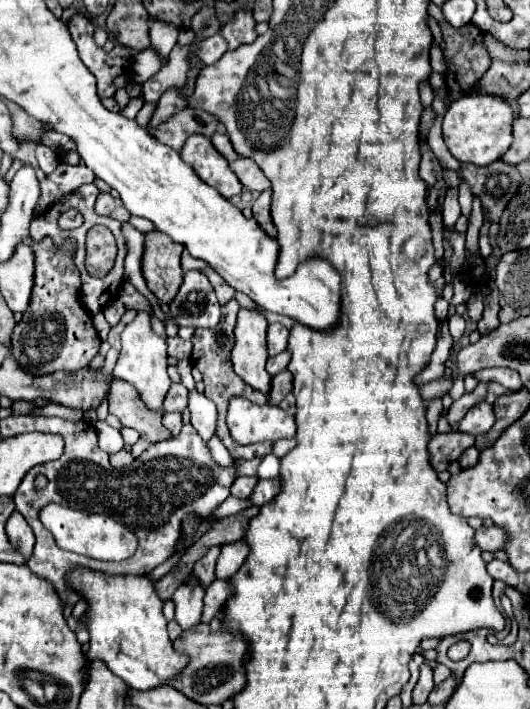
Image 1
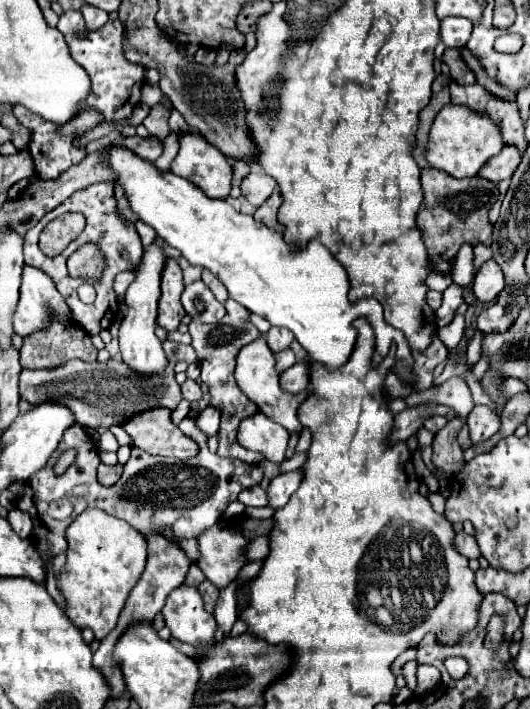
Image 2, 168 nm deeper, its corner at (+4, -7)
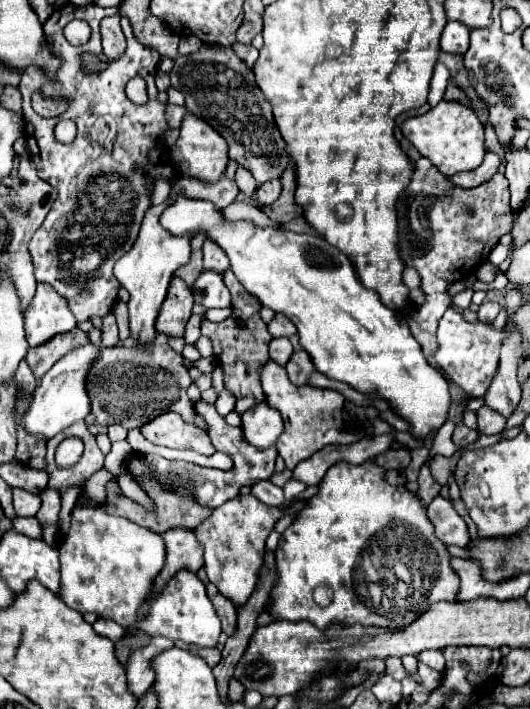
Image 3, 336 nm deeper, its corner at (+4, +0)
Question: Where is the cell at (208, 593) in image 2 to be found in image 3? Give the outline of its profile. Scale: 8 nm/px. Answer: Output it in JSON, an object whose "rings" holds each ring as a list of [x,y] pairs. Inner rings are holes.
{"rings":[[[211,583],[207,585],[207,595],[209,595],[211,603],[215,605],[215,611],[217,611],[219,619],[221,619],[223,633],[227,633],[227,637],[235,635],[235,631],[237,631],[237,609],[235,609],[235,605],[227,597],[223,597],[217,591],[217,587],[211,585]]]}

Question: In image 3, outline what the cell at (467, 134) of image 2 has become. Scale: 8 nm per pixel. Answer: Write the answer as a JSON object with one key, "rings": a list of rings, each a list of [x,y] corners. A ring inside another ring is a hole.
{"rings":[[[441,101],[437,107],[429,109],[421,117],[411,117],[401,125],[403,135],[409,139],[409,143],[433,165],[439,169],[441,175],[453,177],[463,171],[477,169],[481,165],[483,155],[485,155],[485,145],[483,145],[483,125],[479,123],[477,115],[455,101]]]}

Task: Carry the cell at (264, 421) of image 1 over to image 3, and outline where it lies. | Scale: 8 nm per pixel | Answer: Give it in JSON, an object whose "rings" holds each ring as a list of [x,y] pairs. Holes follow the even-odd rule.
{"rings":[[[267,403],[255,405],[253,409],[243,413],[243,433],[245,439],[255,447],[271,447],[275,445],[277,437],[283,433],[283,419],[281,413]]]}

